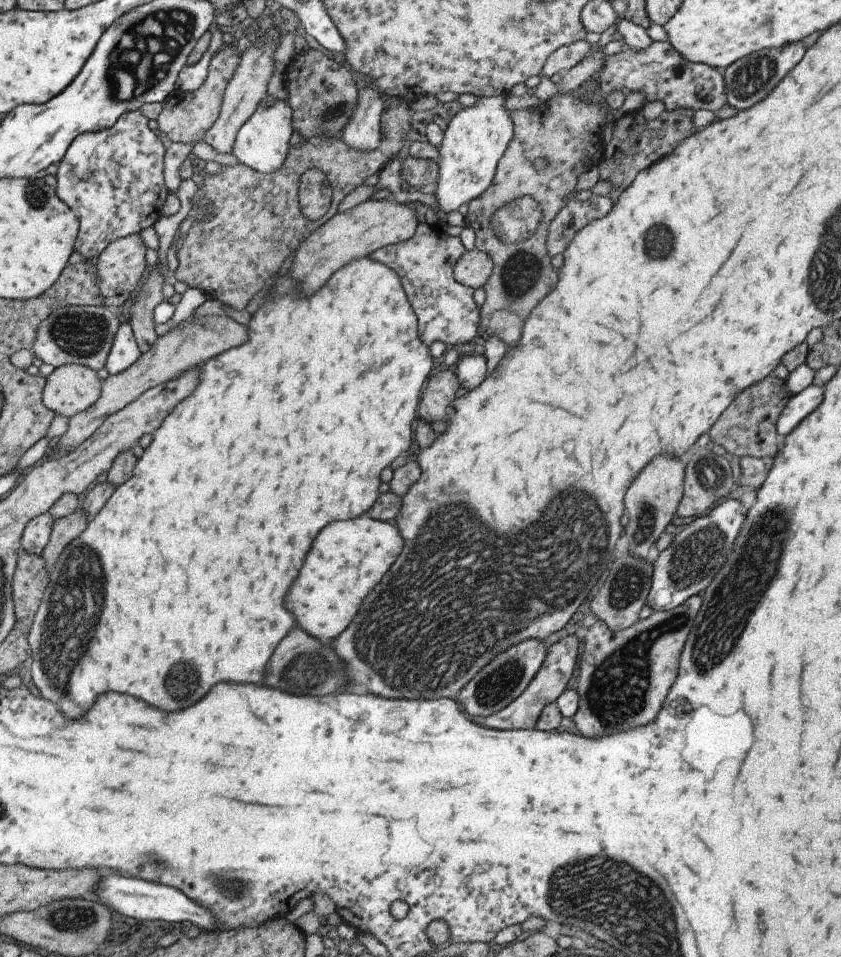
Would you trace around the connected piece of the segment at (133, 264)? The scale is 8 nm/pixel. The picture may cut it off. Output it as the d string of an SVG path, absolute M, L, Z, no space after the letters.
M135 233L126 237L111 241L98 255L94 265L94 276L102 304L107 308L111 306L121 307L122 304L133 298L133 292L137 290L137 284L141 280L141 274L145 270L145 245L139 234Z

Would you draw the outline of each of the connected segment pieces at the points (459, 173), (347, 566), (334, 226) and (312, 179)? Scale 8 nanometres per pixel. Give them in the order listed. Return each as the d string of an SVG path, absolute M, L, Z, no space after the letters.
M479 97L471 106L460 109L447 124L437 148L440 161L434 168L438 172L434 174L438 178L434 206L442 217L479 196L491 184L496 164L513 136L511 111L503 107L505 97Z
M359 516L359 518L353 518L353 520L343 520L343 522L331 522L331 524L323 526L323 528L317 532L317 536L313 538L311 548L309 548L309 552L307 552L305 560L303 560L301 570L299 570L299 576L295 576L295 578L293 578L291 588L287 588L287 592L285 592L285 596L283 596L283 604L285 604L285 606L287 606L287 610L293 614L295 622L301 626L300 629L303 632L309 633L314 639L318 639L323 642L334 639L345 628L345 626L351 622L351 618L355 616L355 612L359 611L357 608L359 608L363 597L369 592L369 590L371 590L375 582L379 582L381 574L383 574L383 572L385 572L385 570L393 564L393 560L395 560L395 556L397 556L399 552L401 552L401 538L399 538L399 533L393 526L392 522L376 521L368 516Z
M393 198L368 199L329 217L296 248L284 270L287 270L287 274L291 272L291 276L303 284L303 294L309 296L344 264L369 256L378 248L411 238L417 224L418 216L411 203L397 203Z
M309 169L297 181L297 203L301 215L314 221L324 215L330 206L332 188L319 169Z

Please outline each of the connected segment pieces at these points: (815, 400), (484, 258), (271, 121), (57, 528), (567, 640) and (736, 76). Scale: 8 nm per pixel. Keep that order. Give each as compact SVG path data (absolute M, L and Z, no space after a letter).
M809 385L801 392L791 395L774 424L777 434L782 437L789 434L800 420L803 420L814 408L817 408L821 399L822 388L815 385Z
M474 248L465 251L452 268L453 278L473 290L481 288L492 271L492 260L488 254Z
M265 93L259 100L253 114L241 124L237 131L232 155L238 162L252 168L254 171L269 174L275 172L286 157L289 136L292 133L292 108L285 99Z
M80 505L67 516L59 517L52 522L48 541L40 552L40 555L46 562L48 572L53 569L53 563L58 559L61 552L63 552L63 548L71 540L75 540L75 537L79 536L80 532L83 532L88 521L89 518Z
M570 634L547 647L539 670L525 687L525 690L515 697L515 700L512 700L505 708L492 715L469 718L481 726L497 730L533 729L543 707L552 703L567 686L567 680L571 678L573 668L575 668L575 660L577 660L577 644L579 644L577 637Z
M801 40L791 43L791 46L783 46L776 49L763 49L743 58L737 59L724 68L722 77L724 78L726 103L737 110L745 110L751 104L759 102L771 88L795 66L795 62L801 60L805 48Z

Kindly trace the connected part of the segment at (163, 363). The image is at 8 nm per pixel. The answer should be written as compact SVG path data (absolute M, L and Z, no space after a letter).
M205 315L199 318L190 317L179 322L173 329L162 336L157 336L149 350L140 353L139 358L130 364L123 372L109 374L100 383L100 395L96 401L85 410L68 417L68 430L61 435L57 448L61 446L77 446L89 438L101 426L101 423L131 401L139 398L147 389L161 383L169 382L181 376L184 372L193 369L199 363L205 362L219 352L241 344L247 340L245 328L235 324L235 320L227 315Z

